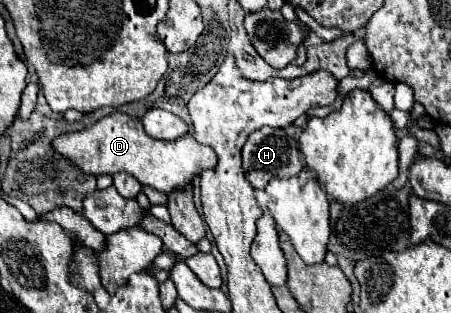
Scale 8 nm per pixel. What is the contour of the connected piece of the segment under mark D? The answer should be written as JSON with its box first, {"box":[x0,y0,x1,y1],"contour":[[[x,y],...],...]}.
{"box":[53,112,217,194],"contour":[[[113,112],[85,130],[59,136],[57,140],[53,140],[53,146],[61,156],[75,162],[85,174],[113,176],[117,172],[127,172],[135,176],[143,186],[151,186],[159,192],[171,194],[171,190],[185,190],[199,176],[199,172],[215,168],[217,156],[213,148],[199,144],[193,138],[193,132],[189,132],[173,142],[161,142],[147,136],[141,120],[121,112]]]}

